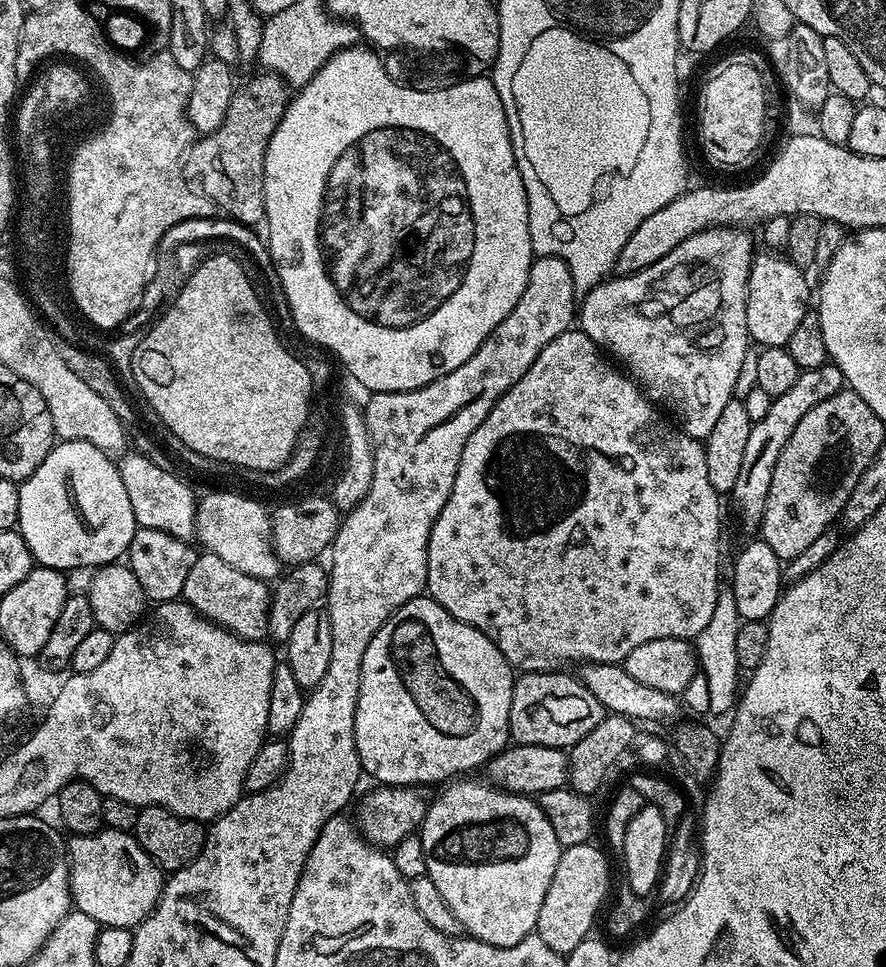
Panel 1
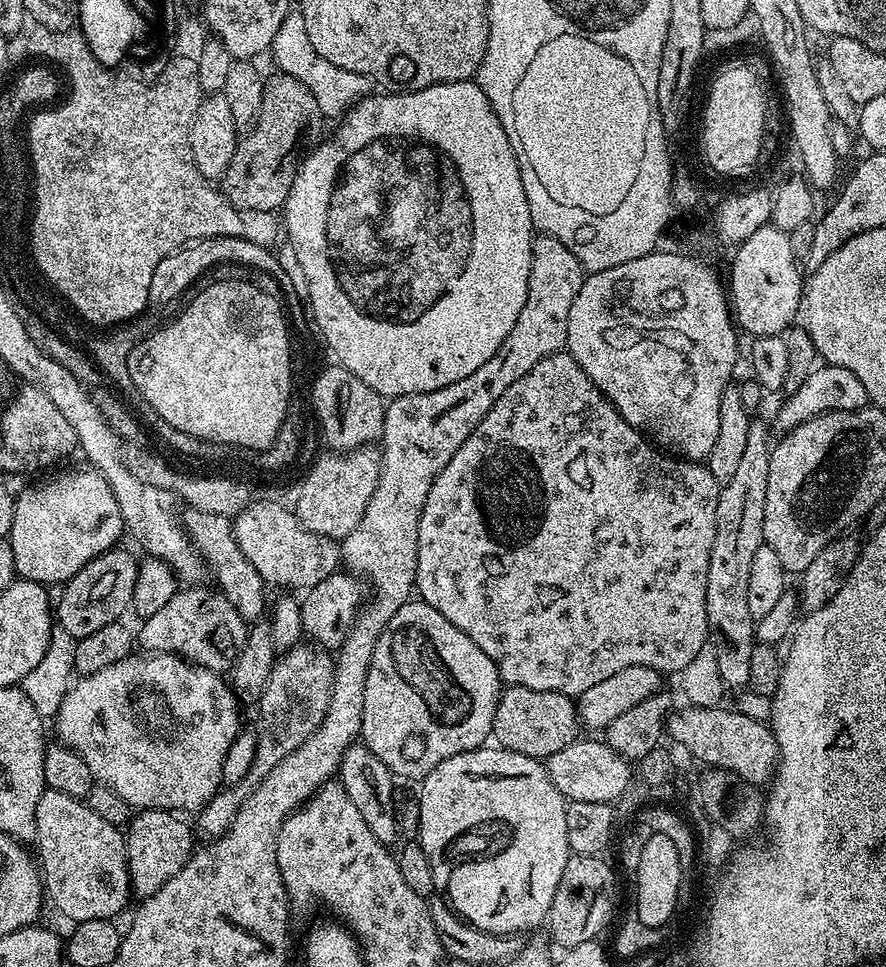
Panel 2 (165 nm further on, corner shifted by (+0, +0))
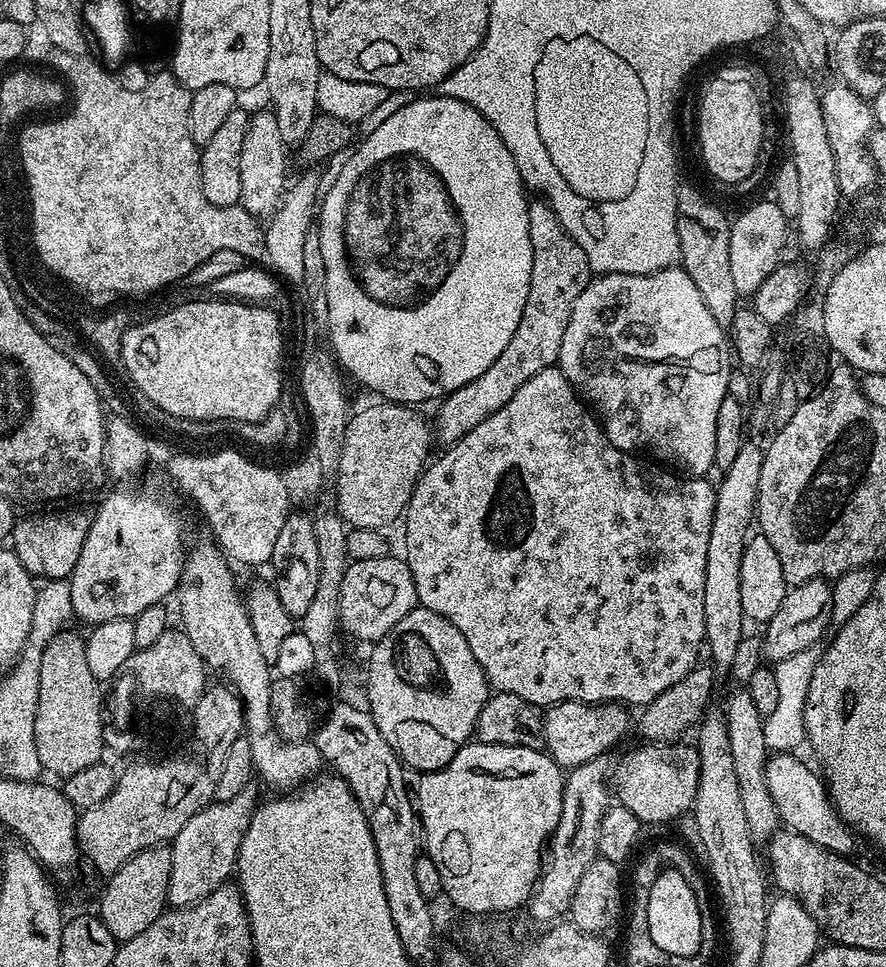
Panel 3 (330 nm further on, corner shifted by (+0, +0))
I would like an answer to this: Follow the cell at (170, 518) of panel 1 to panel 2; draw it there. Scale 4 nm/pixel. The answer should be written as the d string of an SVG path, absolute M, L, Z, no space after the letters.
M188 508L182 516L182 523L194 545L200 552L205 565L216 571L215 583L219 591L223 592L226 599L242 614L242 618L249 624L255 623L265 615L264 591L266 585L264 579L254 570L254 565L242 554L242 546L238 546L236 535L232 529L233 521L222 514L206 514L197 508Z

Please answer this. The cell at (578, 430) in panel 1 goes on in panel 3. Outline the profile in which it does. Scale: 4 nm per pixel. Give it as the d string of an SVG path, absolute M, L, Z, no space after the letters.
M556 366L534 374L534 378L530 378L530 382L526 382L526 386L521 386L518 394L514 394L514 398L510 398L510 402L506 402L506 406L502 406L502 410L490 414L490 418L486 418L486 422L478 422L478 426L474 426L474 430L470 430L461 440L445 447L443 451L444 453L437 460L435 457L425 467L420 481L414 486L408 507L404 510L402 525L404 524L405 553L403 552L403 555L410 566L410 574L414 574L414 586L419 607L428 608L434 614L446 618L451 624L458 626L458 630L462 630L462 638L466 638L466 643L470 645L474 658L478 658L478 666L482 666L485 678L495 691L518 694L518 698L522 698L527 704L537 706L551 706L567 700L577 700L587 704L615 702L625 706L633 706L632 704L643 706L654 702L654 698L658 698L658 694L662 694L662 690L670 690L670 686L674 686L674 682L686 678L686 674L697 667L699 647L705 641L706 620L703 618L703 614L704 595L706 594L706 546L710 543L710 526L714 522L714 506L716 505L716 488L708 485L707 479L689 478L687 475L677 474L651 459L639 460L641 458L639 455L618 450L618 446L614 446L608 441L608 436L604 433L599 419L590 411L589 405L581 399L576 389Z

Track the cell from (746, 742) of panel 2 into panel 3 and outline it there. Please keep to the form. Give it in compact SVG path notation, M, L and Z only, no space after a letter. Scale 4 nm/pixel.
M778 752L769 755L765 762L765 782L770 798L776 807L777 817L784 820L789 829L802 838L814 842L819 848L837 852L840 856L851 857L856 848L858 836L845 820L836 813L832 799L828 796L825 781L816 776L792 752Z

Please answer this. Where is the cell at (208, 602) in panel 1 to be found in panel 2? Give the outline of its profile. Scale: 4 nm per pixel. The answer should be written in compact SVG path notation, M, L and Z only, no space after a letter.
M184 586L174 594L174 598L170 598L170 602L166 602L166 606L162 606L162 610L158 610L158 614L150 614L143 617L144 624L138 628L138 644L140 644L145 653L154 652L175 652L176 655L184 657L189 662L199 661L200 657L206 660L205 663L210 666L220 666L223 664L225 668L231 669L234 661L240 656L240 652L244 648L244 643L248 637L248 629L250 624L242 618L242 614L238 614L238 610L234 610L234 606L226 599L223 592L215 587L204 588L205 586Z

